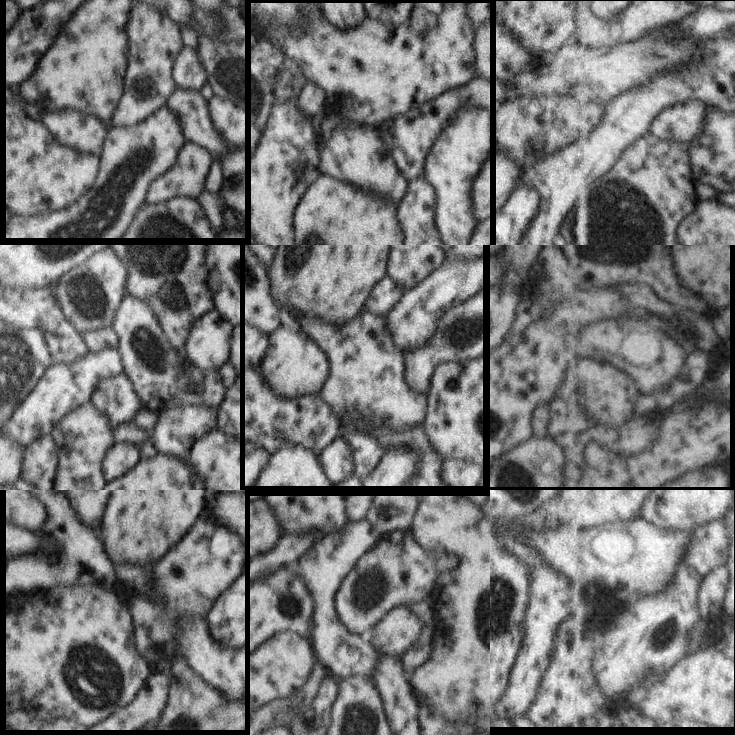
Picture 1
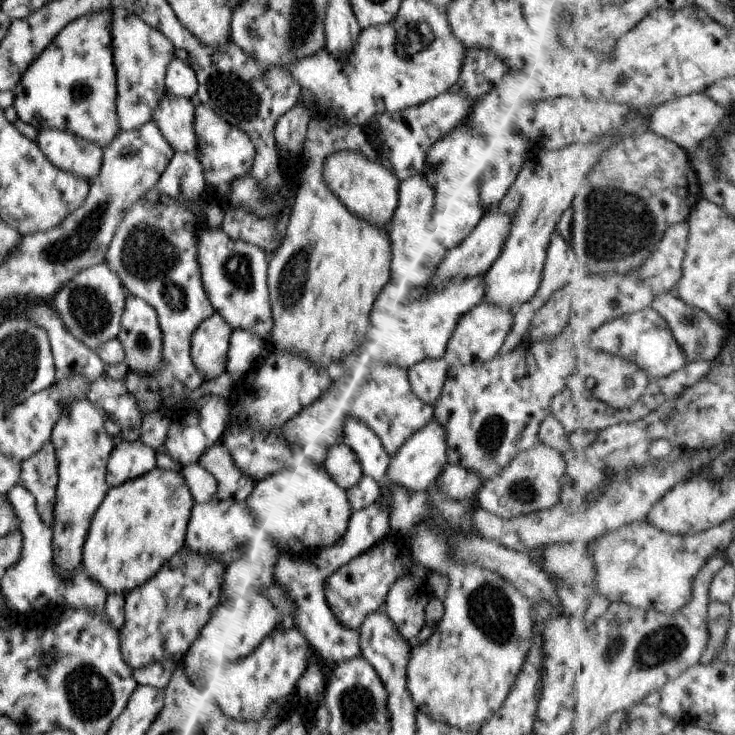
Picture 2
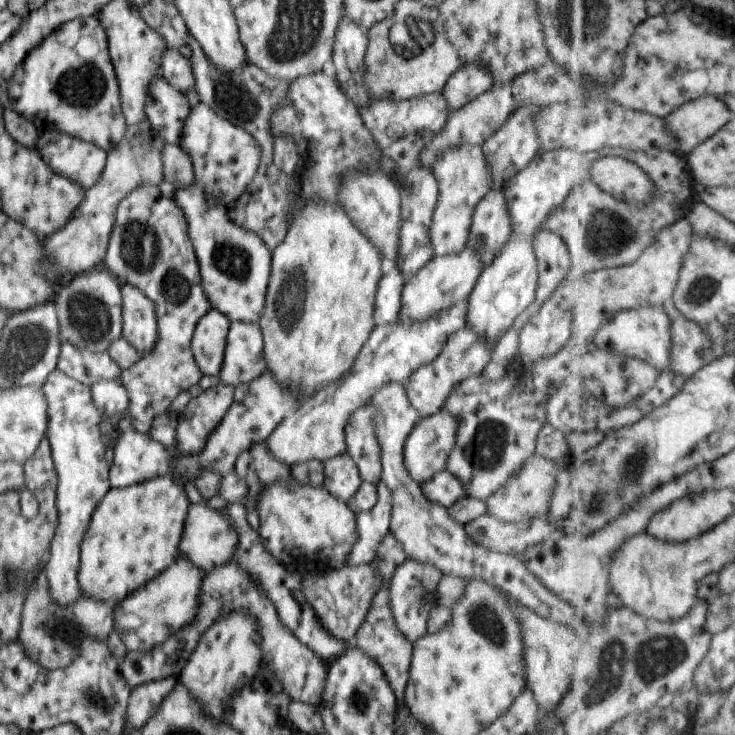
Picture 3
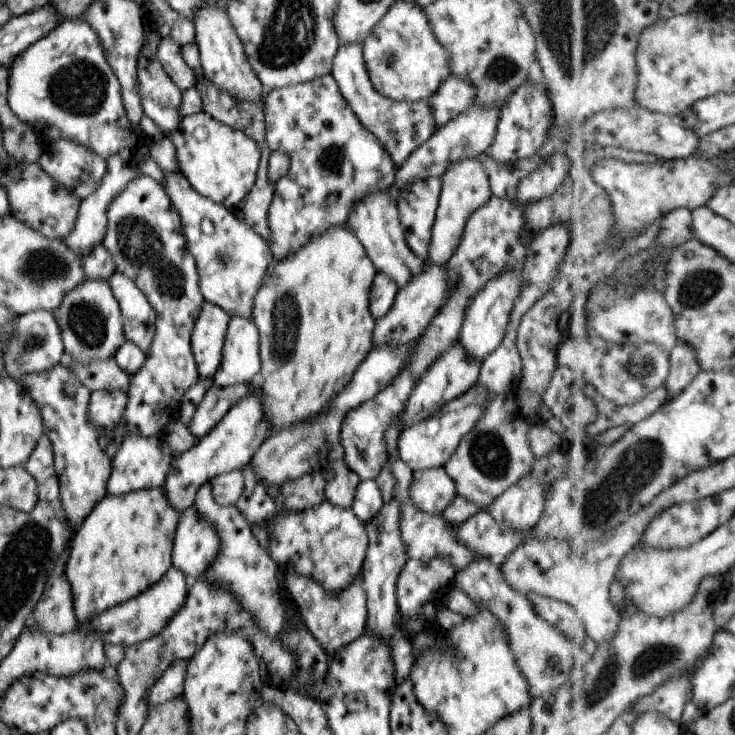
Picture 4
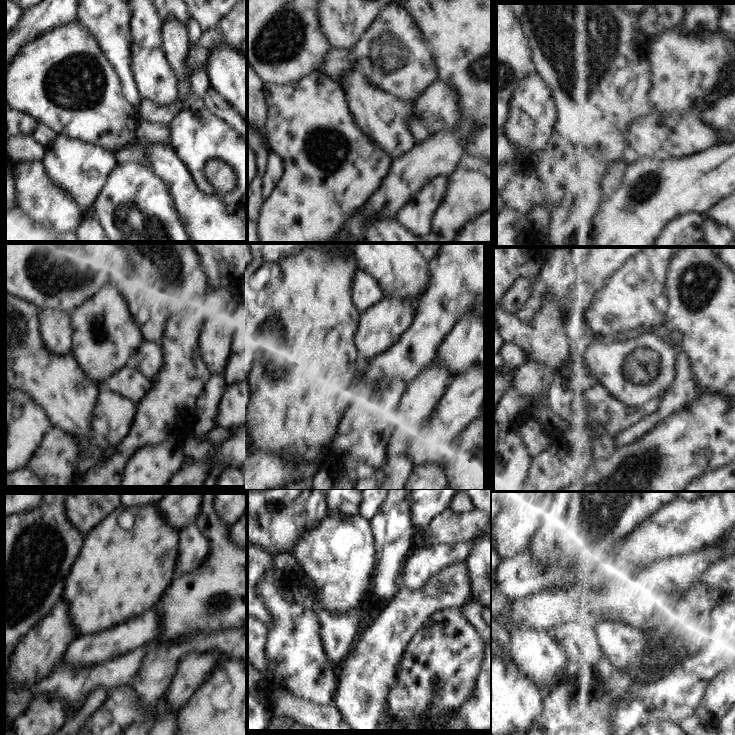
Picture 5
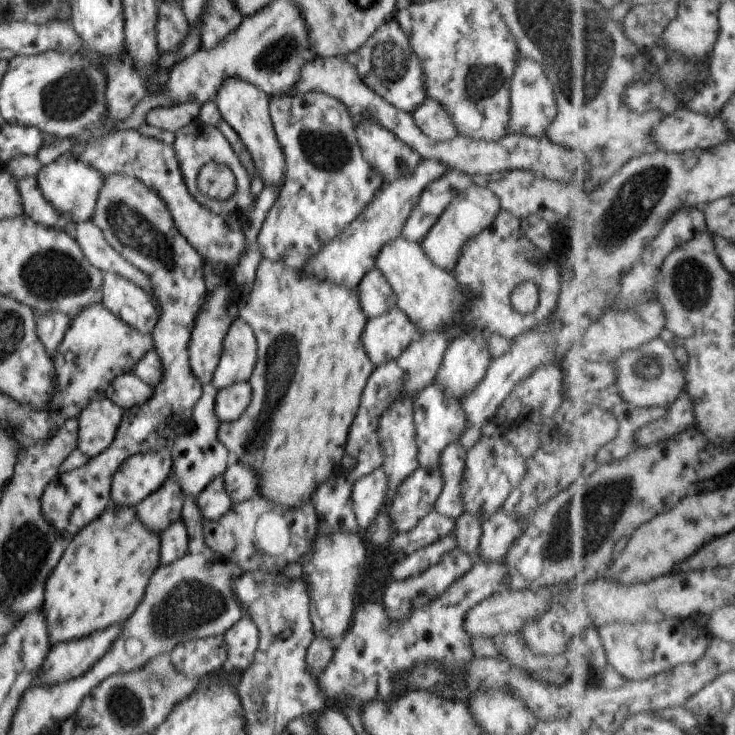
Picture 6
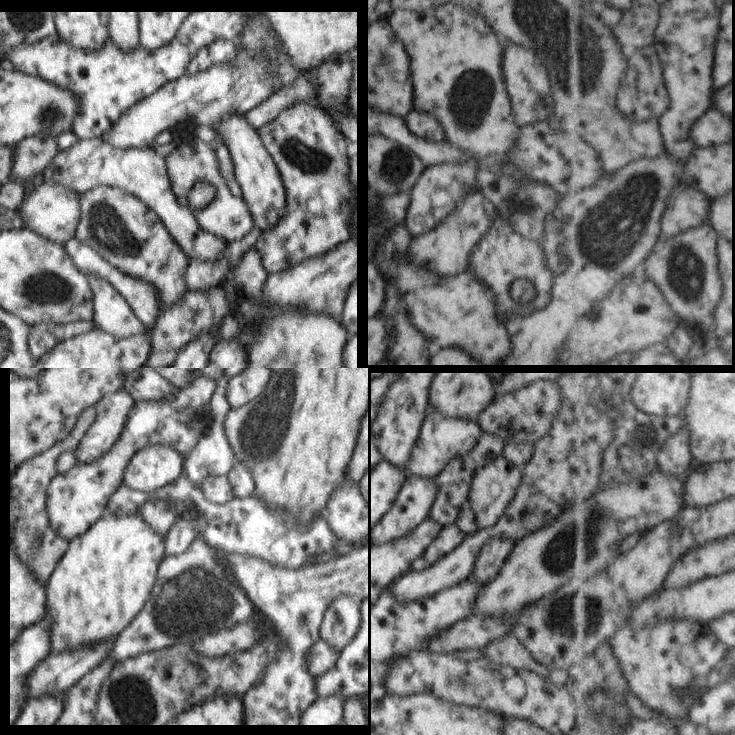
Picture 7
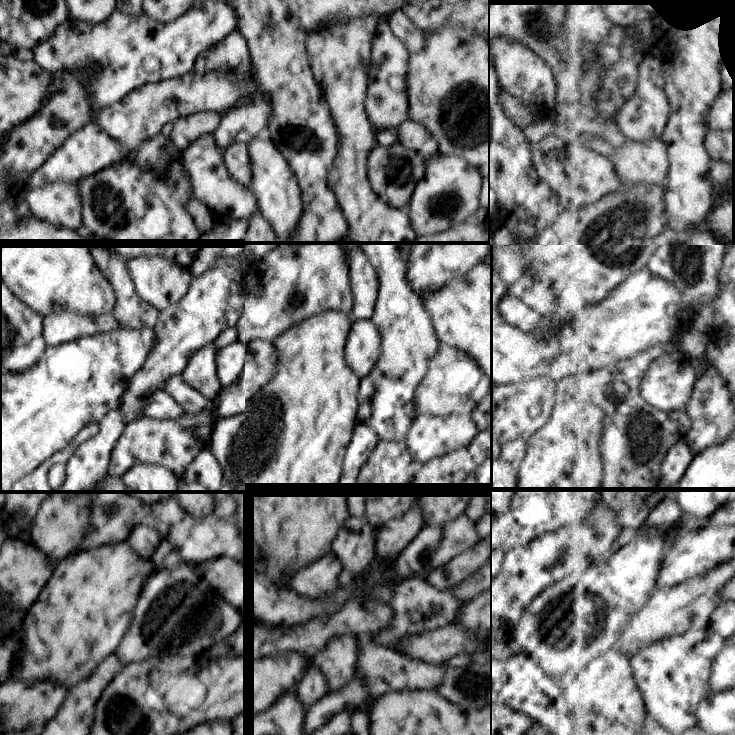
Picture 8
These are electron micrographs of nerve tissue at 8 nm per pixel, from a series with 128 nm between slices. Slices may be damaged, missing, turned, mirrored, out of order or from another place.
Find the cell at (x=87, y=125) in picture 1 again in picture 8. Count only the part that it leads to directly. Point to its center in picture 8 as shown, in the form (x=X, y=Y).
(x=58, y=204)

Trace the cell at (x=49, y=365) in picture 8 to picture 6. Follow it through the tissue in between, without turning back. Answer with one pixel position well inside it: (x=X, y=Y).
(x=99, y=347)

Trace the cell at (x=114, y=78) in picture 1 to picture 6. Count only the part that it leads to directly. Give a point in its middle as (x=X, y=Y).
(x=61, y=93)

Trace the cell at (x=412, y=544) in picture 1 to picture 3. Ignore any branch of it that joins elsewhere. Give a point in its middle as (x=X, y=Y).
(x=342, y=600)

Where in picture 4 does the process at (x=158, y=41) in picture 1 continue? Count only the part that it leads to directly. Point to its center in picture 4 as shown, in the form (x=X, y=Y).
(x=119, y=21)

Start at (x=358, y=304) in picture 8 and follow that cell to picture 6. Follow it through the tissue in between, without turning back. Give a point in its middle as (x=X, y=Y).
(x=375, y=293)

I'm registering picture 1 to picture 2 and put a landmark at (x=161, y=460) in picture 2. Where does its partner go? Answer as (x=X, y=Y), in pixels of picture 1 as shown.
(x=157, y=456)

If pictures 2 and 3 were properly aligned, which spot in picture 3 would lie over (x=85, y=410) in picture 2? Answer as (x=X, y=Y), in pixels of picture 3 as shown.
(x=87, y=406)

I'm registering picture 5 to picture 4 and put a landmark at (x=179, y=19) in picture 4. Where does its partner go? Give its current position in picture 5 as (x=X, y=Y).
(x=181, y=11)

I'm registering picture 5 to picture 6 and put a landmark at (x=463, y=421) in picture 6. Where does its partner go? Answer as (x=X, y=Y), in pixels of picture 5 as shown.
(x=451, y=417)

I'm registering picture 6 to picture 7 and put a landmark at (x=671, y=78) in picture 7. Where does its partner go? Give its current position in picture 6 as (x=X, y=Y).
(x=675, y=81)

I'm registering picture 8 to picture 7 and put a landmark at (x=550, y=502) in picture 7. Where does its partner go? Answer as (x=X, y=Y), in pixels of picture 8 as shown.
(x=548, y=499)

